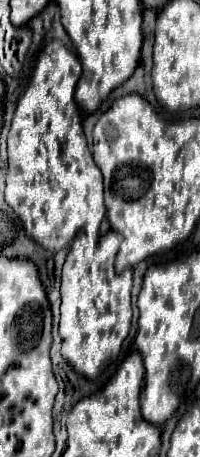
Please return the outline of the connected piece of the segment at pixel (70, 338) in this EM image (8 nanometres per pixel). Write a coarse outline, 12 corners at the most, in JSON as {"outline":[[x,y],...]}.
{"outline":[[77,234],[61,278],[61,354],[95,378],[131,326],[119,236]]}

